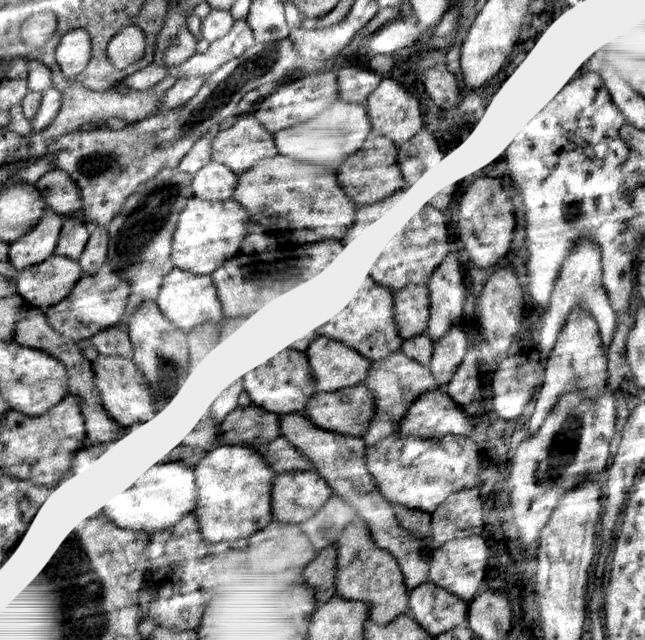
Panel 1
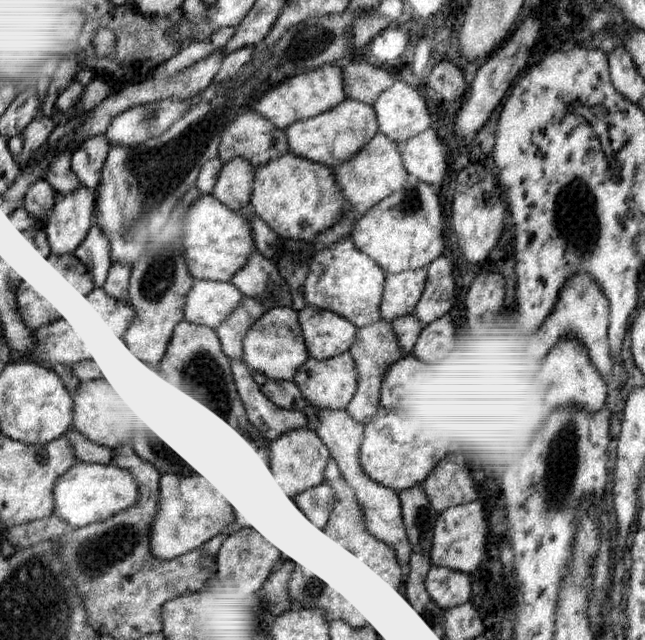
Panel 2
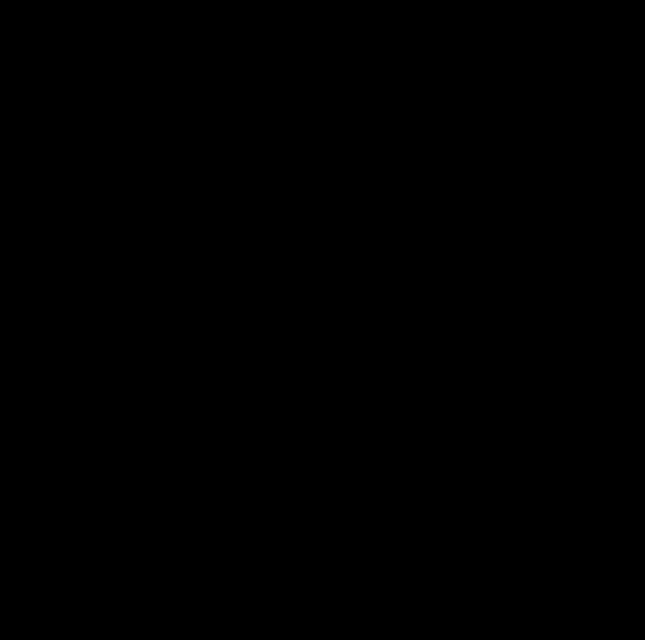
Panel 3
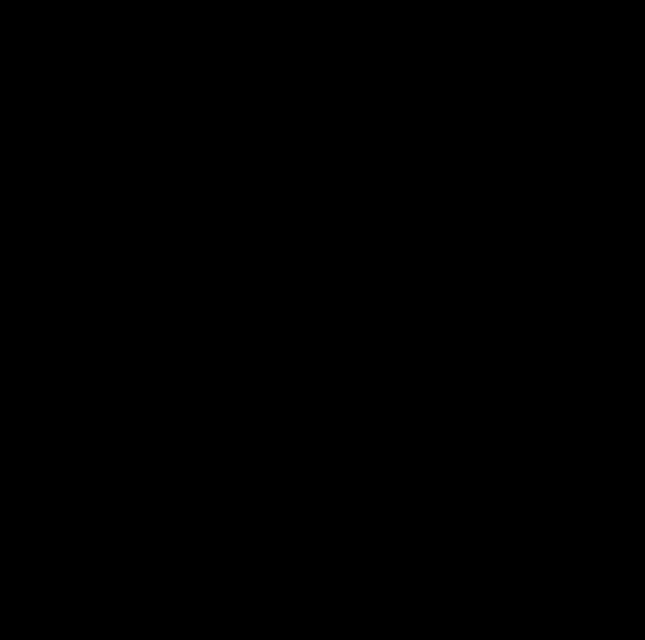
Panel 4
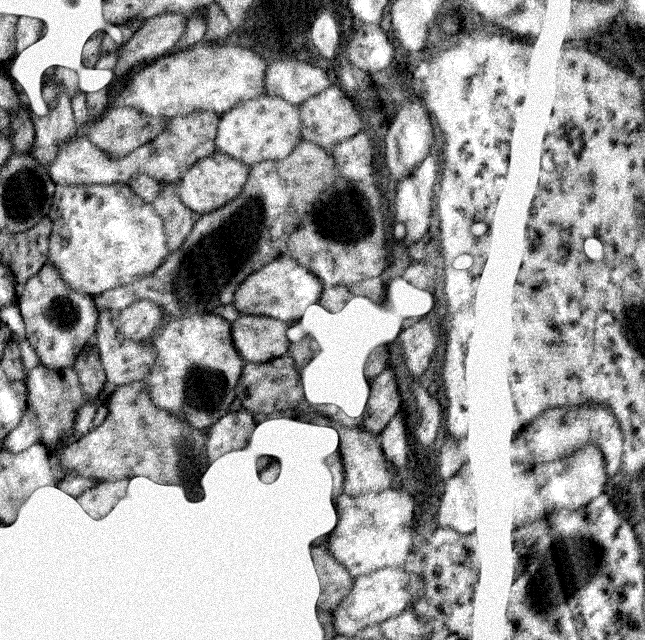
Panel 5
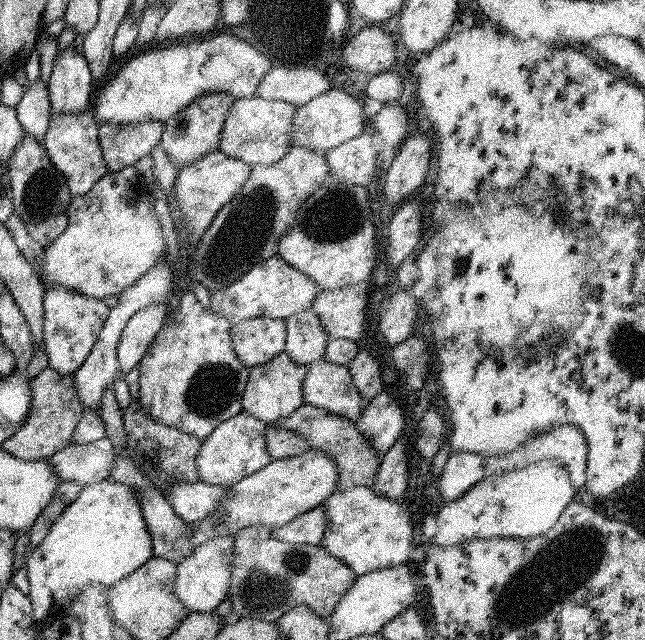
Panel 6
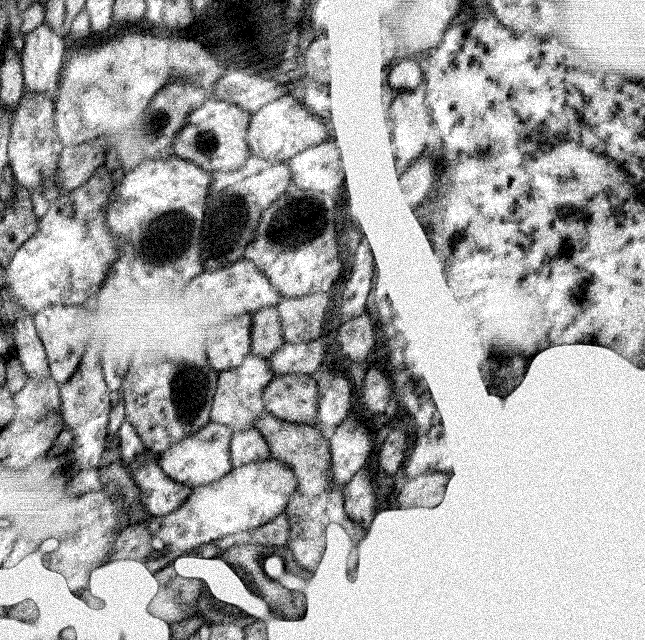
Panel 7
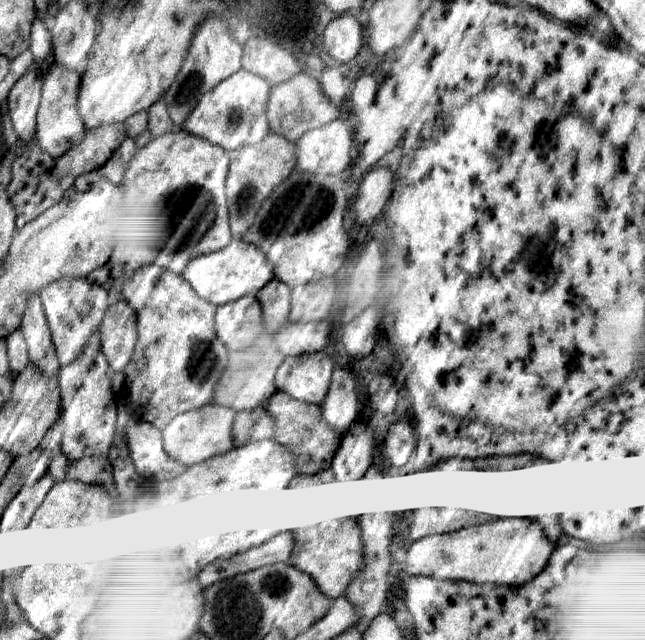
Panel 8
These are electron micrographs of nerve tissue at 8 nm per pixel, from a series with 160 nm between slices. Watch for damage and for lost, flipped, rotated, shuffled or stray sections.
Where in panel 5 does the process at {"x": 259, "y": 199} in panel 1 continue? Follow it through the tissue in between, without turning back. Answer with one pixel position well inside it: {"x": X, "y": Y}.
{"x": 206, "y": 187}

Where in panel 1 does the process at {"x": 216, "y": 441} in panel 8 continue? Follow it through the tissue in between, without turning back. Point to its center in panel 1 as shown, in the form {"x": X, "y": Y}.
{"x": 299, "y": 495}

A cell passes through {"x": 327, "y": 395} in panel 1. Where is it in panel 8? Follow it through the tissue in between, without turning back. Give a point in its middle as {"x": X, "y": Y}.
{"x": 249, "y": 381}

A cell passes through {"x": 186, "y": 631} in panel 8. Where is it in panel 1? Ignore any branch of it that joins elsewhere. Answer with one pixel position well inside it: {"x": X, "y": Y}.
{"x": 277, "y": 557}

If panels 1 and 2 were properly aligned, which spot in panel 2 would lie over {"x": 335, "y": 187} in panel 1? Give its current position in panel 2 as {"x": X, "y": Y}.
{"x": 355, "y": 190}

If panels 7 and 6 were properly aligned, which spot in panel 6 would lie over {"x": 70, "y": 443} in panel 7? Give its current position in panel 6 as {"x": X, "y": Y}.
{"x": 74, "y": 442}

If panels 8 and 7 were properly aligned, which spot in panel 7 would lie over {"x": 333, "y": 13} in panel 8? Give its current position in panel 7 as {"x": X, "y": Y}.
{"x": 305, "y": 38}

